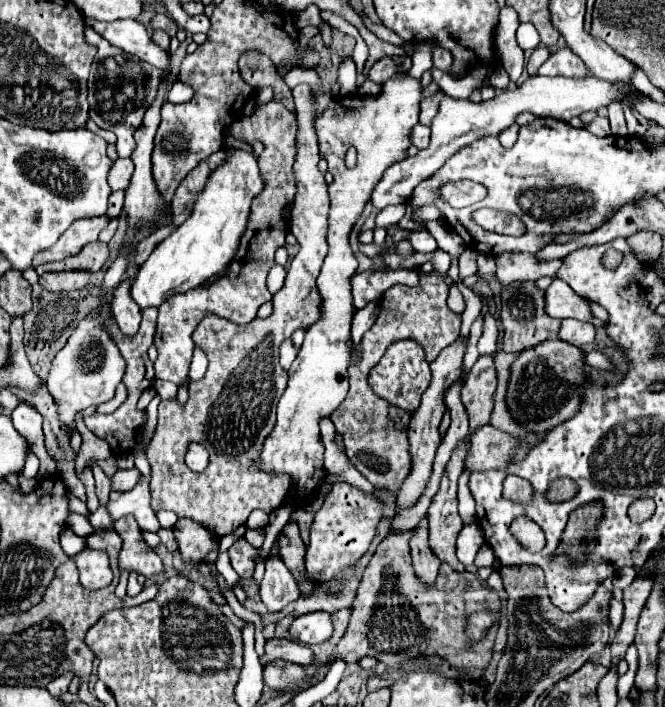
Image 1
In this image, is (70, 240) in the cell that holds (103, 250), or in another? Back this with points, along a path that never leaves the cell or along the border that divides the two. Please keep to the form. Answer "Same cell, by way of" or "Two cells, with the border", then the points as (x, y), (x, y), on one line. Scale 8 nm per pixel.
Two cells, with the border (35, 268), (43, 265), (43, 263), (63, 261), (67, 257), (78, 255), (88, 244), (98, 240)

